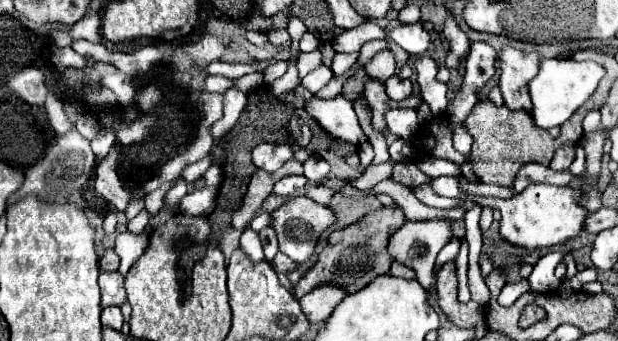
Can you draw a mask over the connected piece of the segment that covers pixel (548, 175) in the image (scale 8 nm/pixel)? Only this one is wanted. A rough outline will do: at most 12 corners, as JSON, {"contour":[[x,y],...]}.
{"contour":[[526,163],[510,189],[522,191],[530,183],[568,185],[570,171],[558,173],[538,163]]}

